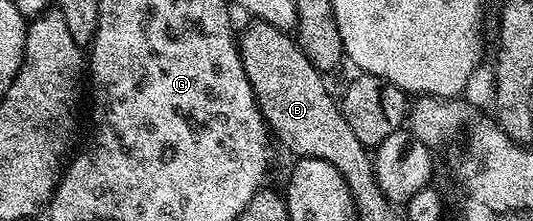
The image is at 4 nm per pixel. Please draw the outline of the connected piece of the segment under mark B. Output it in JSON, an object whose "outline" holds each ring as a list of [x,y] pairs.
{"outline":[[[260,20],[250,23],[251,25],[244,31],[243,37],[241,36],[238,42],[238,51],[243,61],[244,72],[247,73],[248,83],[252,86],[253,95],[256,97],[257,106],[272,136],[274,133],[280,143],[295,157],[325,160],[333,165],[346,181],[353,203],[360,204],[362,195],[368,189],[378,188],[378,181],[374,177],[372,156],[368,148],[363,146],[352,132],[347,119],[343,117],[340,104],[327,89],[324,81],[326,78],[317,70],[317,67],[311,65],[310,59],[302,53],[296,40],[288,32]]]}

